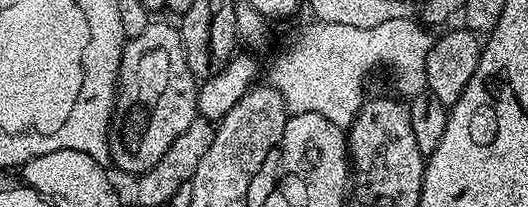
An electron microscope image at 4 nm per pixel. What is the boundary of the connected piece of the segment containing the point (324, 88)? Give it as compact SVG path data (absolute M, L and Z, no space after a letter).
M406 16L393 18L389 22L381 22L381 26L337 26L337 22L311 22L311 25L276 58L268 70L270 87L275 88L285 98L288 113L321 114L321 118L329 118L341 129L348 129L359 113L359 105L364 99L363 76L371 72L371 68L383 68L388 64L395 68L395 84L399 87L398 95L403 98L419 96L427 91L425 78L425 58L429 58L429 50L433 36L427 32L418 19Z

